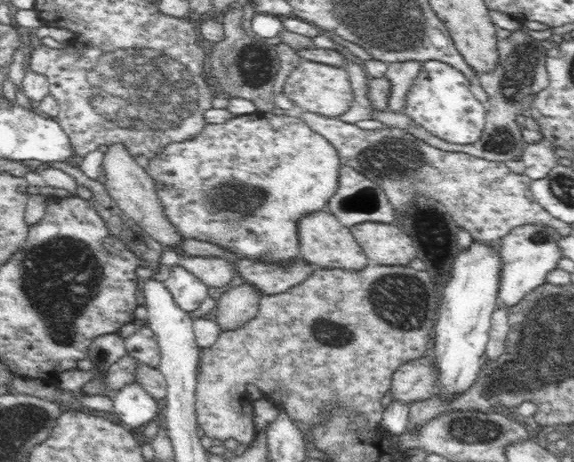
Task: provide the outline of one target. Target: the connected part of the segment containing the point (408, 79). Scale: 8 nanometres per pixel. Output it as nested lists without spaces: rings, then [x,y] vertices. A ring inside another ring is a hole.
[[[407,60],[397,63],[387,63],[386,78],[391,84],[389,107],[393,112],[403,113],[408,89],[421,71],[421,62]]]

